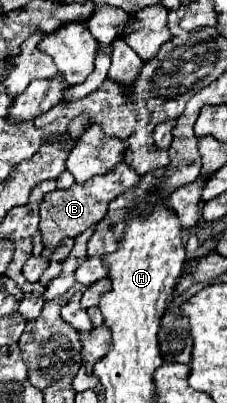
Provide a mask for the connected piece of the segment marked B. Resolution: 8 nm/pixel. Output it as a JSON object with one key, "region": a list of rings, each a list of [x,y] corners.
{"region":[[[121,163],[119,167],[115,167],[113,171],[109,171],[107,175],[93,177],[93,179],[89,179],[83,185],[75,183],[71,189],[63,189],[63,191],[55,189],[49,195],[45,195],[45,199],[41,203],[41,223],[39,223],[45,247],[55,249],[57,243],[63,237],[77,237],[87,227],[99,223],[105,217],[107,205],[117,195],[121,195],[121,191],[127,191],[129,187],[135,187],[137,179],[139,179],[139,175],[127,163]]]}

